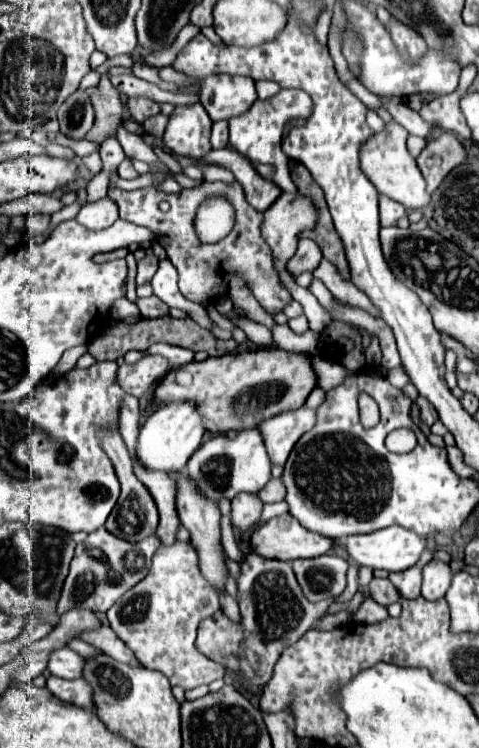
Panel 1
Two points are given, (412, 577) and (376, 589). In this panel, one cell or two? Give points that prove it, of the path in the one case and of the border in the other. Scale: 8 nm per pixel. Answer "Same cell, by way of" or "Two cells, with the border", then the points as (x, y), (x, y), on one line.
Two cells, with the border (388, 578), (389, 581), (391, 581), (391, 583), (393, 583), (393, 585), (399, 590), (402, 599)

